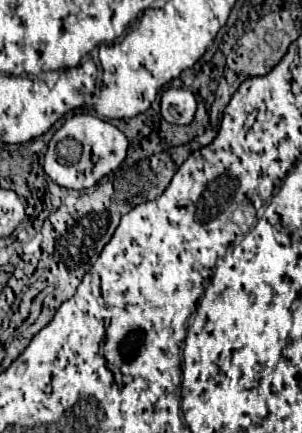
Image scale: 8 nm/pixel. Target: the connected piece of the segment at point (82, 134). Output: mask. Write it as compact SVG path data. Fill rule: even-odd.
M75 114L51 138L43 170L55 184L63 188L69 190L93 188L103 176L121 166L121 162L127 156L127 146L129 142L125 134L111 122L105 122L93 114Z

